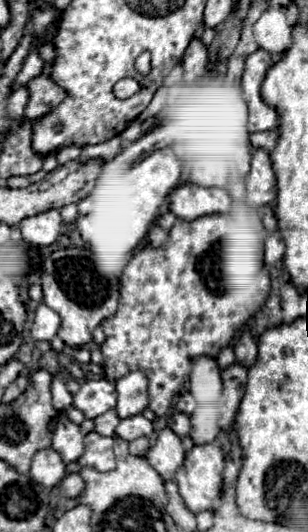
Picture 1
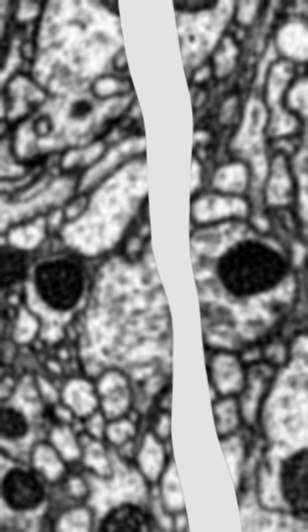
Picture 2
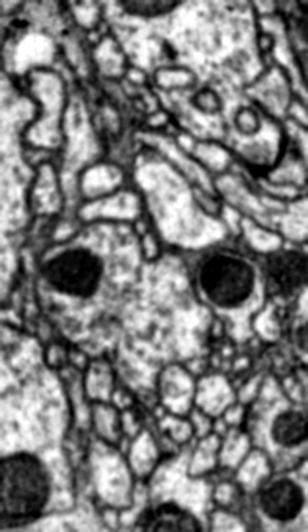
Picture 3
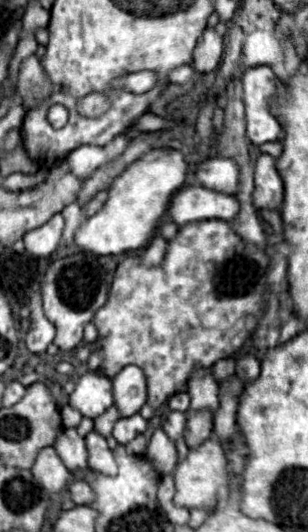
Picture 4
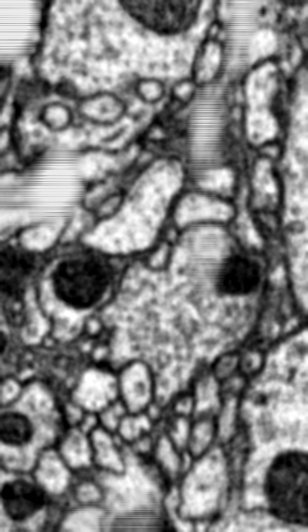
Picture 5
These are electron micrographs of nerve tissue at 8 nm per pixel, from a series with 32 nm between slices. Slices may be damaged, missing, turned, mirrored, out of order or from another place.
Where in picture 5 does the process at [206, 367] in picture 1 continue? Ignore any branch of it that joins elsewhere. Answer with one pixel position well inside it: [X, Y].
[205, 393]

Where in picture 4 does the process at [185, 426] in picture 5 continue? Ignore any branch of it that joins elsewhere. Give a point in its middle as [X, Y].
[174, 425]

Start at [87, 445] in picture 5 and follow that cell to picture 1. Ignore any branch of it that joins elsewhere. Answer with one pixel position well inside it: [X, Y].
[66, 439]

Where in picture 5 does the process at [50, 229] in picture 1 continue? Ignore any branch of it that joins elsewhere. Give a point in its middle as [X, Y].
[41, 239]

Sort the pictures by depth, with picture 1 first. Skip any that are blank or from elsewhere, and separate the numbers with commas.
1, 2, 3, 4, 5

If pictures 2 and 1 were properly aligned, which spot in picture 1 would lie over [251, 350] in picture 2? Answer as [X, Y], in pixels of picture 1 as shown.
[225, 356]

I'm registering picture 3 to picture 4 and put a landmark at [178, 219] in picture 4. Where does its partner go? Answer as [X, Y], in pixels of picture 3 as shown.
[134, 218]

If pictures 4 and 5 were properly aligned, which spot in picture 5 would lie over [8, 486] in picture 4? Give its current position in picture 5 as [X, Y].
[9, 490]

